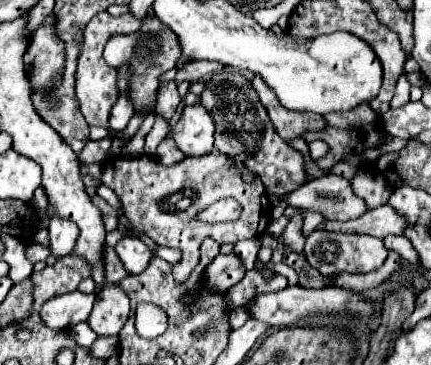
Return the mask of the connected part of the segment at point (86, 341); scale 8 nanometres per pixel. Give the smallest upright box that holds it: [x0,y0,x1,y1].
[69,323,97,347]

